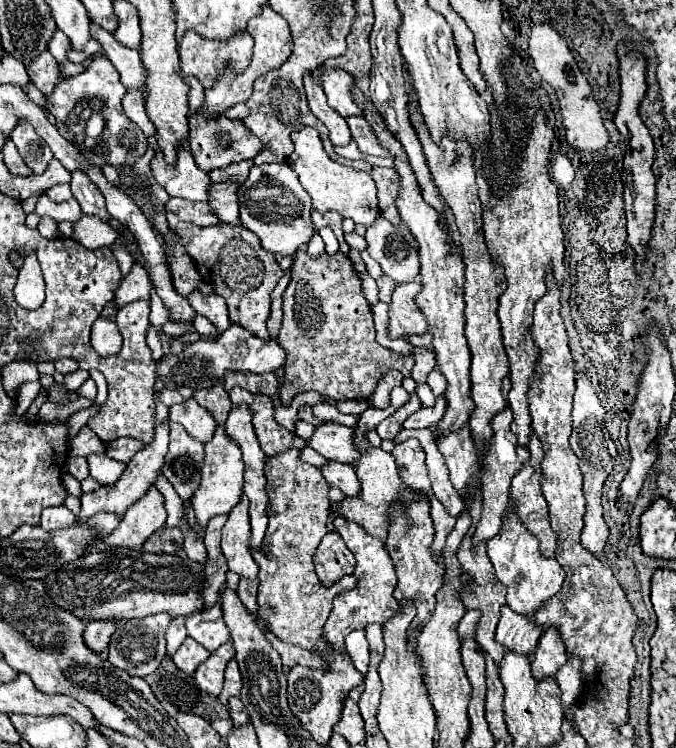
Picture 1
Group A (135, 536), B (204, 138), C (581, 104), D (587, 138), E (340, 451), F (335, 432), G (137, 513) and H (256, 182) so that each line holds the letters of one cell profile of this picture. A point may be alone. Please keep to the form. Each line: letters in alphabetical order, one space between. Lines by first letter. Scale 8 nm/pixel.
A G
B
C D
E F
H

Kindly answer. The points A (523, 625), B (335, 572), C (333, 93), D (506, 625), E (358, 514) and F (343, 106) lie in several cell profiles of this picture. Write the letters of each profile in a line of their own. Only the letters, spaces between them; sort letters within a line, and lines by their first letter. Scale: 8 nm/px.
A D
B
C F
E

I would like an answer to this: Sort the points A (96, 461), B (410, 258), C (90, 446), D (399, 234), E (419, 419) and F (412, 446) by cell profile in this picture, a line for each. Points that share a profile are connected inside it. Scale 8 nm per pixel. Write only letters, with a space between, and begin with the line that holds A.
A
B D
C
E
F

